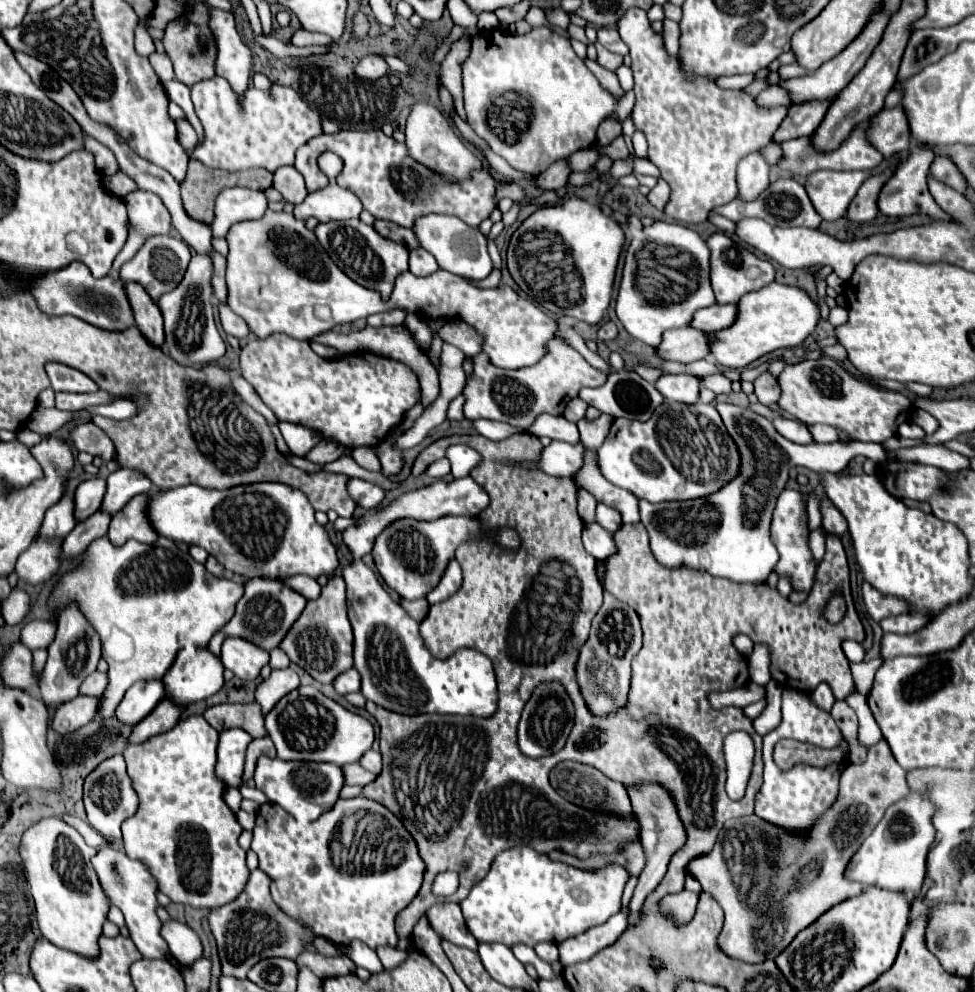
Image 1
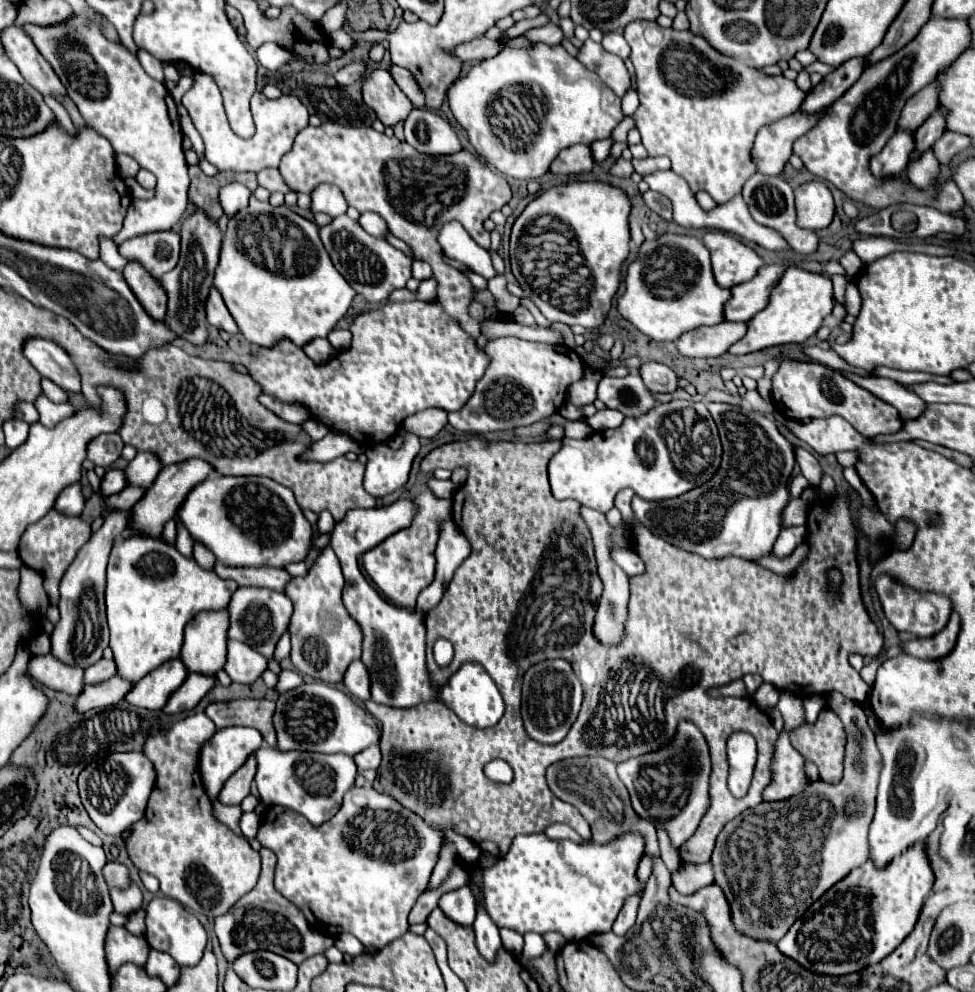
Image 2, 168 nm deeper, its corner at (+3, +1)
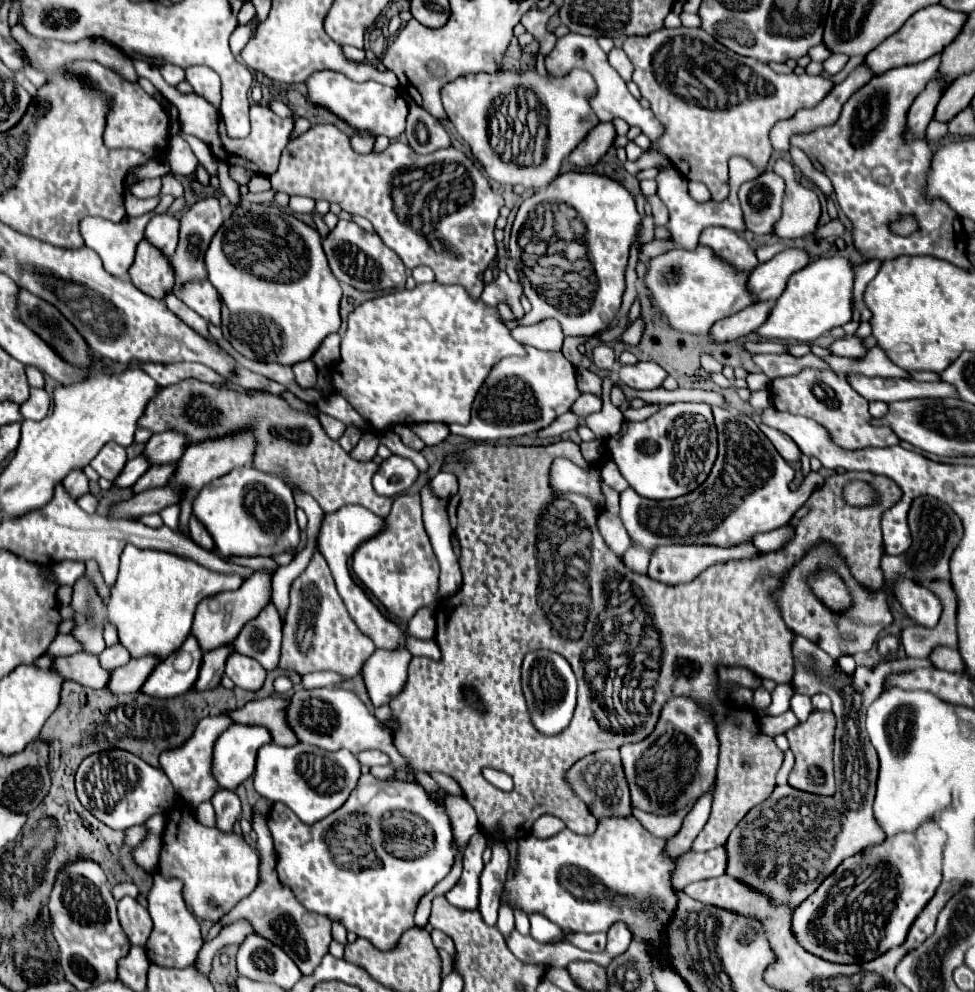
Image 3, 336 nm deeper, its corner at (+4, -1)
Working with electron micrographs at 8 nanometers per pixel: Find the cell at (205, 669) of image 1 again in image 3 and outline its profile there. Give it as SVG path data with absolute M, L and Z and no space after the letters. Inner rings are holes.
M258 570L254 576L250 576L250 580L244 580L244 584L236 592L222 592L198 604L192 622L192 636L198 640L202 652L228 646L234 636L238 636L242 624L246 624L246 620L252 620L260 612L260 608L266 606L266 600L270 600L270 580L272 574L268 570Z

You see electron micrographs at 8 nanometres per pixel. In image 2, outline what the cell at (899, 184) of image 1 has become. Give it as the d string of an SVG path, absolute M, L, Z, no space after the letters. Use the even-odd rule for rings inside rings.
M945 110L933 112L917 130L915 130L915 152L911 158L915 158L919 152L931 148L937 138L941 138L945 130Z

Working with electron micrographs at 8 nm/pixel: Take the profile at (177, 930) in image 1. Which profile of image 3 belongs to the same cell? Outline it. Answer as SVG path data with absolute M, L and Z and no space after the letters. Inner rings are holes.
M158 872L154 874L154 886L148 894L148 912L154 922L150 938L146 942L146 954L154 964L170 966L170 968L188 968L196 962L196 956L204 944L200 934L200 924L192 912L188 912L182 900L182 882L166 880Z

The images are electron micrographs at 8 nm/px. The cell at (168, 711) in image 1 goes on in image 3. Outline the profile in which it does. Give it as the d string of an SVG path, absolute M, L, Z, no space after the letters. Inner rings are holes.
M228 644L226 648L218 648L214 652L206 652L206 656L202 658L202 666L200 666L200 674L198 680L194 684L194 690L202 692L202 690L212 690L220 684L222 676L224 676L224 662L226 656L232 652L232 644Z

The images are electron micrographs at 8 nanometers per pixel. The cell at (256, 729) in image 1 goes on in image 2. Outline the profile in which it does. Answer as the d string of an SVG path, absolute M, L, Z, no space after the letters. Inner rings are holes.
M231 700L231 702L213 702L207 706L205 714L215 722L217 728L227 726L251 726L259 730L265 742L271 748L277 748L275 728L271 740L271 718L275 714L273 700Z

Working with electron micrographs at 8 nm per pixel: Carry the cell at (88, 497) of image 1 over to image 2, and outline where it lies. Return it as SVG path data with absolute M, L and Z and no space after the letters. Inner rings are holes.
M111 468L107 470L103 482L101 482L101 488L103 488L103 494L111 496L111 494L117 494L119 490L123 490L127 486L127 478L123 474L123 470L117 470L117 468Z

